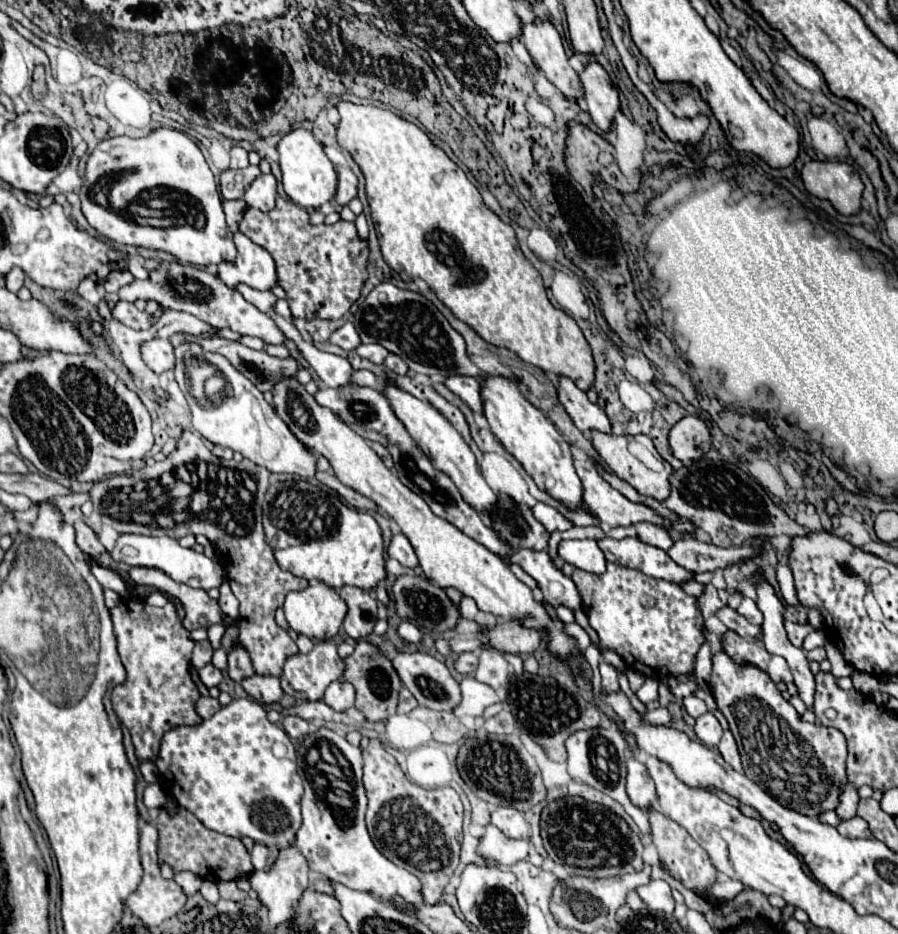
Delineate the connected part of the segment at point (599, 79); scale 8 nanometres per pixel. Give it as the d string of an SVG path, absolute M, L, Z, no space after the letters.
M590 62L586 70L580 74L582 86L584 86L584 100L588 104L588 112L594 120L594 124L610 132L616 112L620 110L620 98L616 86L610 82L610 76L598 62Z

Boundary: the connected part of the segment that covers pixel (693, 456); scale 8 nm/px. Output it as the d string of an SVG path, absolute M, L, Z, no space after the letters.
M686 416L680 422L676 422L670 430L668 442L672 454L682 462L700 460L712 448L710 432L706 424L696 416Z

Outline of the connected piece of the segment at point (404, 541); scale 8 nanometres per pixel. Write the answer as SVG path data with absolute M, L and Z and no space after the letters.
M396 532L390 546L388 546L388 556L398 560L402 566L406 568L416 568L418 566L418 558L414 554L414 548L410 546L408 538L402 532Z

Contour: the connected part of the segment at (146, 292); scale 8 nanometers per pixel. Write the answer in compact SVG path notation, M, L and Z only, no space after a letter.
M160 260L160 266L156 270L152 270L146 280L134 278L134 282L120 288L118 296L120 296L120 300L126 300L126 302L154 300L164 308L188 312L188 314L196 316L198 320L208 322L212 326L230 328L234 332L248 334L248 336L258 336L266 344L284 344L284 340L286 340L286 336L278 330L274 320L270 316L266 316L264 312L260 312L254 304L246 302L238 290L228 288L218 276L208 274L200 268L194 268L192 264Z

